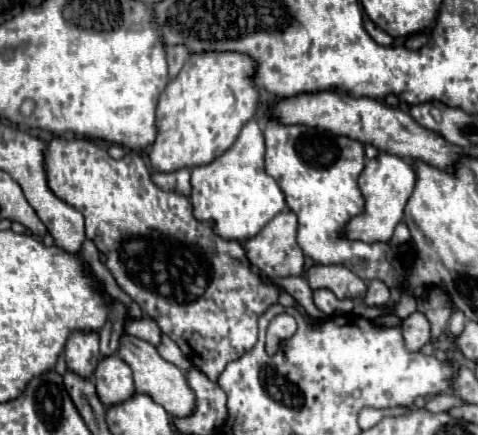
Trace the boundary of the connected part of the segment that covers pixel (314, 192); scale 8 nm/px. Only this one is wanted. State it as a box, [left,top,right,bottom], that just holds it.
[265,121,401,289]

